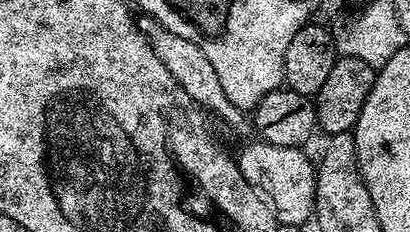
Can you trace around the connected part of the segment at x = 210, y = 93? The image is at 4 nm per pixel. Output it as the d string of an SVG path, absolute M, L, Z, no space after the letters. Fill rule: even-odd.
M148 16L138 17L136 23L137 27L147 36L151 48L155 48L155 54L159 56L159 60L163 60L163 64L167 64L167 72L171 72L171 76L175 76L175 80L179 80L183 92L187 92L187 96L191 96L193 102L208 111L210 115L212 115L211 113L218 114L233 130L243 129L245 122L247 126L246 111L235 108L235 104L231 104L231 100L227 100L227 92L223 92L223 84L219 84L218 74L211 65L211 60L207 60L207 56L203 56L199 44L191 44L191 40L163 28L155 19Z

